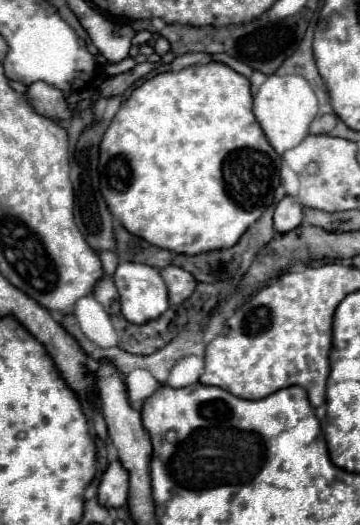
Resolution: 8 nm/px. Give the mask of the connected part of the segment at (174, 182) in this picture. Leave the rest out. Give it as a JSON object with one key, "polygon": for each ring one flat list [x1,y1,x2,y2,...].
{"polygon":[[211,61,205,65,197,65,197,67,185,67,181,71,159,73,153,79,143,81,143,85,139,85,137,89,133,89,133,93,123,103,123,107,115,113,113,121,109,123,109,127,101,139,97,169,99,169,99,191,105,199,111,215,115,219,119,219,121,225,129,233,145,239,147,243,151,243,159,249,167,249,167,251,183,253,183,255,199,255,199,253,233,247,239,241,239,237,249,229,249,225,261,217,261,213,265,211,265,207,273,195,273,189,277,185,279,167,281,167,281,155,277,155,275,149,271,149,269,141,265,139,265,135,253,115,253,97,249,91,249,81,243,75,239,75,237,71,233,71,231,67]]}

